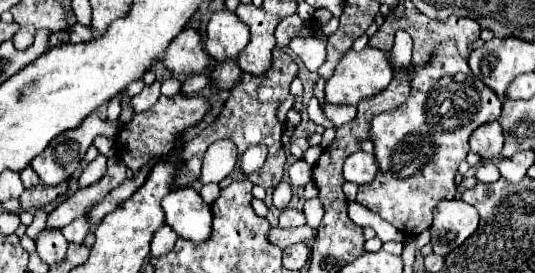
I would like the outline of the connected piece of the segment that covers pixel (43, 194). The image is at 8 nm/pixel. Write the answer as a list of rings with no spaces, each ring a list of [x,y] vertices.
[[[63,182],[63,186],[55,186],[55,188],[39,184],[31,190],[25,190],[19,200],[23,204],[23,210],[39,210],[39,208],[51,204],[53,200],[57,200],[59,196],[63,196],[67,190],[69,190],[67,182]]]

